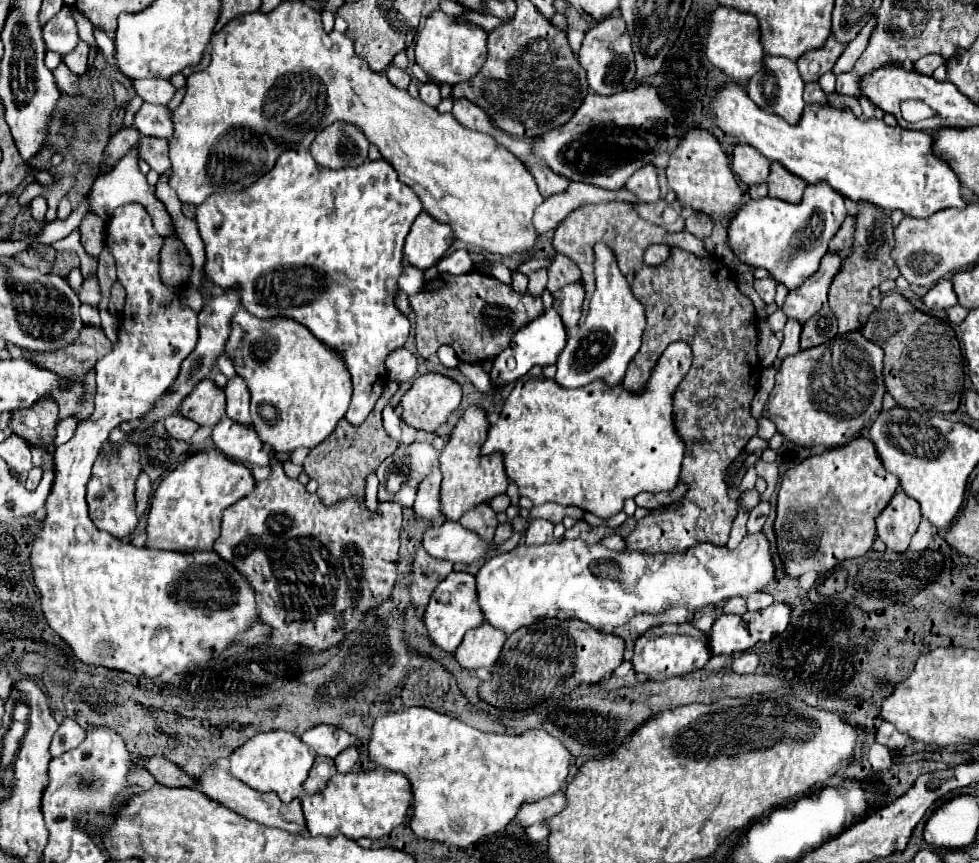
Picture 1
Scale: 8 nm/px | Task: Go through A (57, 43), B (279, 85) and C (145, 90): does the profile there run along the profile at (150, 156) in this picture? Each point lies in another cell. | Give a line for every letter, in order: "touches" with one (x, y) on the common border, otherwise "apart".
A: apart
B: touches (168, 153)
C: apart

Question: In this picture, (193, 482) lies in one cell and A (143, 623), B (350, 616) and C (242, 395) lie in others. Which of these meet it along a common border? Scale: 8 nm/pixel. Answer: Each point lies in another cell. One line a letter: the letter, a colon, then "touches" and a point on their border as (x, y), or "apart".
A: touches (178, 551)
B: touches (227, 508)
C: apart

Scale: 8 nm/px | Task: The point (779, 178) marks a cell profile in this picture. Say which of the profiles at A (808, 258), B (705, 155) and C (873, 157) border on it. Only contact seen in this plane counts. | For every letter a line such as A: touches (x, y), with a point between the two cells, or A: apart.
A: touches (789, 201)
B: apart
C: touches (789, 170)

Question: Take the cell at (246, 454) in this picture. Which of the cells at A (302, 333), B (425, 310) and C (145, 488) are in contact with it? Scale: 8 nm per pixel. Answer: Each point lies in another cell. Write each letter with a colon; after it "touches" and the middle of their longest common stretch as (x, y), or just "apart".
A: touches (257, 433)
B: apart
C: apart

